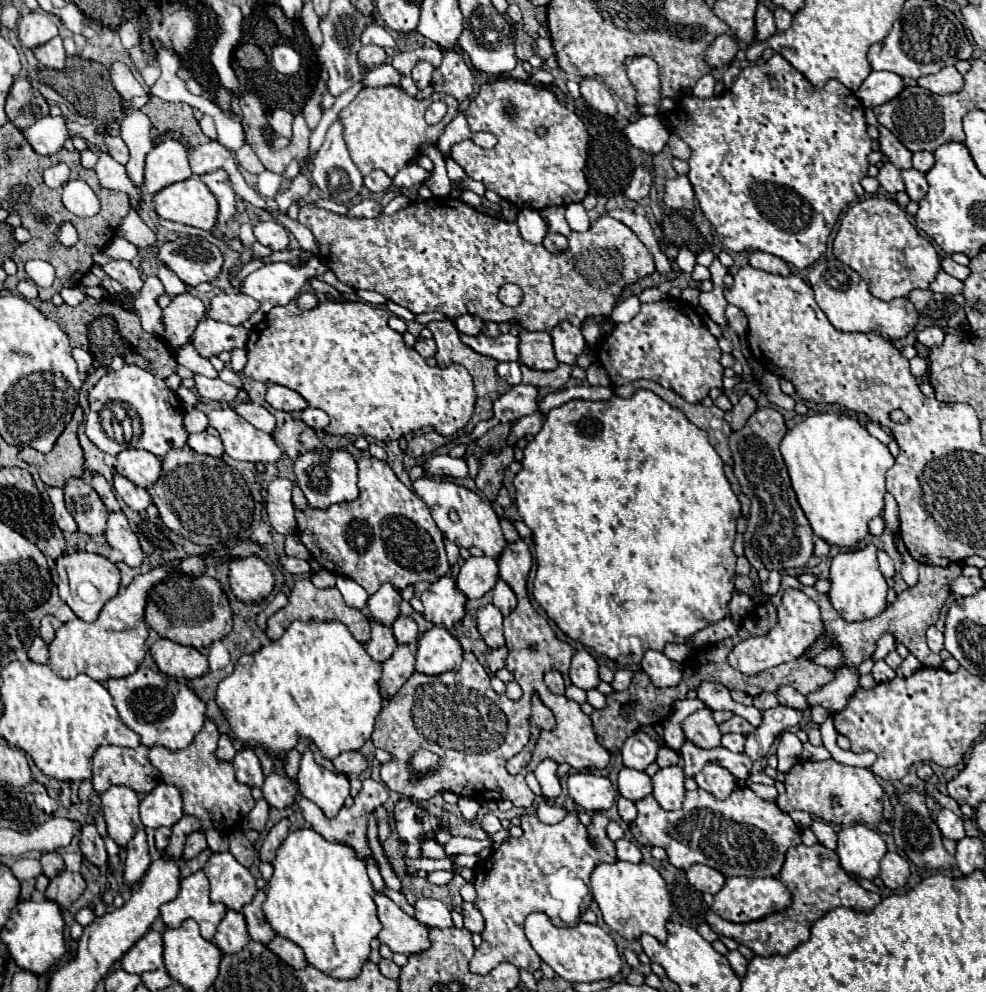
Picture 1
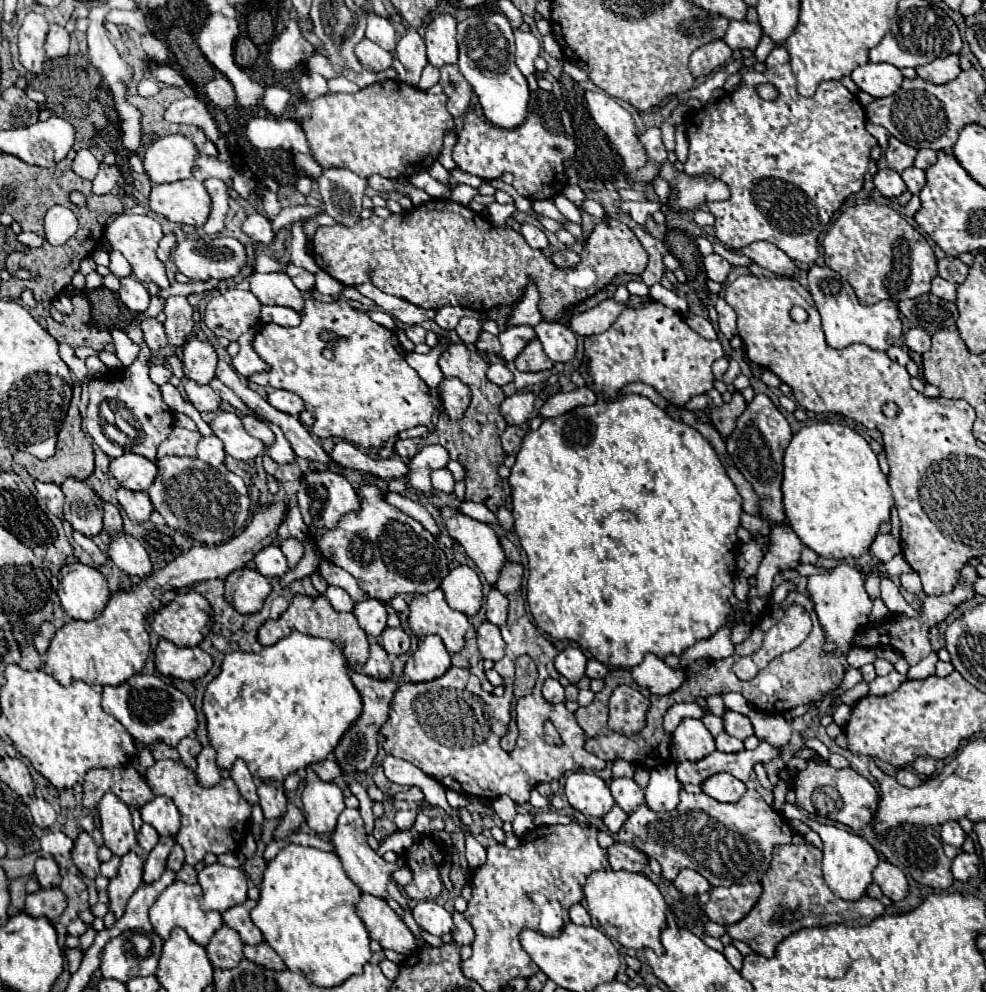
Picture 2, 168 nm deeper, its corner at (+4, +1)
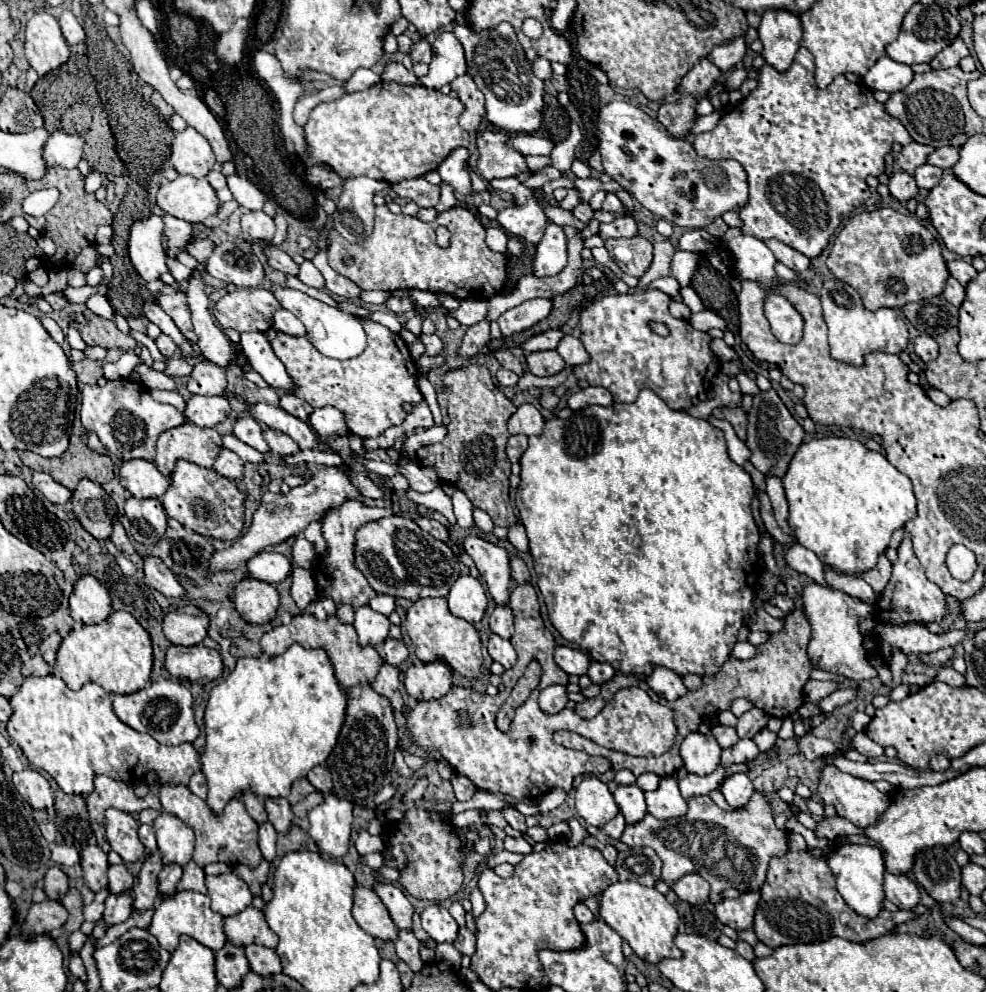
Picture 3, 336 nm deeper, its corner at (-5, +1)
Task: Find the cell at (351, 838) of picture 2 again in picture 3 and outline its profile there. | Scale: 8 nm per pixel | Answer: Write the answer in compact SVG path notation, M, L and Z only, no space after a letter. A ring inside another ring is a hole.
M374 880L374 892L380 896L380 900L384 902L384 906L388 908L394 924L404 930L404 928L412 928L412 904L408 902L408 898L404 896L404 892L400 888L396 888L390 882L382 882L382 880Z

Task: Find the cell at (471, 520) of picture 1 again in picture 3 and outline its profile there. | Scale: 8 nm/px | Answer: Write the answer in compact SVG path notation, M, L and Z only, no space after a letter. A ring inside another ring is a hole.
M476 534L466 536L464 548L480 570L480 576L486 580L488 592L492 594L496 604L506 604L510 596L508 552L502 546L492 544Z

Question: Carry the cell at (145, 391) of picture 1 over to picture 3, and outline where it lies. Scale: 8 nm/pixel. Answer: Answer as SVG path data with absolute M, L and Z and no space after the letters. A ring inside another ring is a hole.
M124 378L114 382L108 380L104 386L84 386L82 424L86 432L94 430L100 442L106 446L106 450L122 460L154 460L158 436L170 428L184 424L184 418L174 406L156 402L144 384Z

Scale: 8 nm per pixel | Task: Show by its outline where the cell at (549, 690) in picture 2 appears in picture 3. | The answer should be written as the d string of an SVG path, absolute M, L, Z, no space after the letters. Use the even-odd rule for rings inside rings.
M552 684L540 692L540 708L548 714L556 714L562 708L566 708L568 702L568 690L562 684Z

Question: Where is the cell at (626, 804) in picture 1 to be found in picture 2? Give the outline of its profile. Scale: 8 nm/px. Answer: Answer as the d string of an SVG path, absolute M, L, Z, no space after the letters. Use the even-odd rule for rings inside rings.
M615 804L615 806L611 808L611 812L603 818L603 824L605 824L605 828L607 828L609 832L615 834L615 832L619 832L619 828L623 826L625 820L627 820L627 814L625 814L625 812Z

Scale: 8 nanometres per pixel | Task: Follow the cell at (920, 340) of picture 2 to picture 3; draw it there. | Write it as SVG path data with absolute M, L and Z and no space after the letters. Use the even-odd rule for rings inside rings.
M920 334L918 338L914 338L914 352L924 360L934 360L938 356L938 344L932 336L928 334Z

